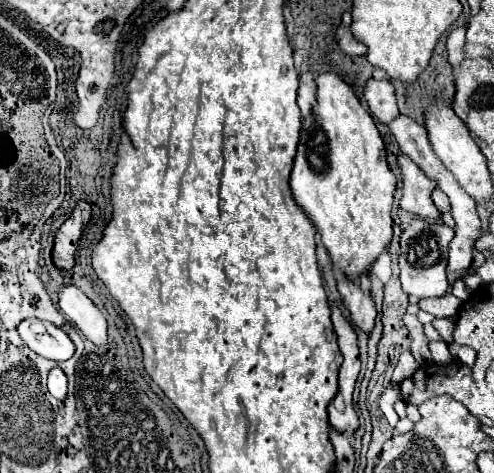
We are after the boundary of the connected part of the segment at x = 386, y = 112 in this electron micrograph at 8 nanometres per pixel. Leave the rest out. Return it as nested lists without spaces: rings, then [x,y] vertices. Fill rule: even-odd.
[[[371,78],[365,84],[363,96],[367,100],[367,106],[373,116],[379,118],[379,122],[387,124],[393,114],[399,114],[397,100],[395,100],[395,88],[387,78]]]

